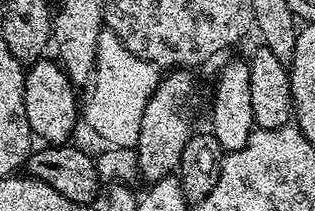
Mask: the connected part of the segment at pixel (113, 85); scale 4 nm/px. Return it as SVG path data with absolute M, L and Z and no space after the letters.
M102 29L96 48L94 77L88 86L90 95L84 98L84 122L90 125L90 130L96 137L106 141L107 147L137 147L140 120L144 120L144 108L148 108L148 100L152 92L156 92L159 77L159 67L128 52L116 32Z

